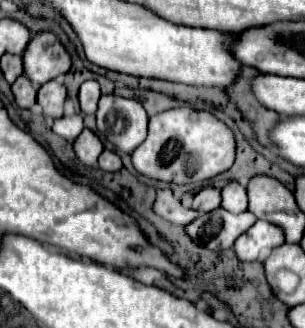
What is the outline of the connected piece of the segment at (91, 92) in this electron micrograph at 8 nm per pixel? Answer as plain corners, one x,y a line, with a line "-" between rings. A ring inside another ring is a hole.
86,81
86,83
82,83
78,99
80,99
82,113
86,113
86,115
96,113
98,99
100,99
100,85
98,85
98,81

